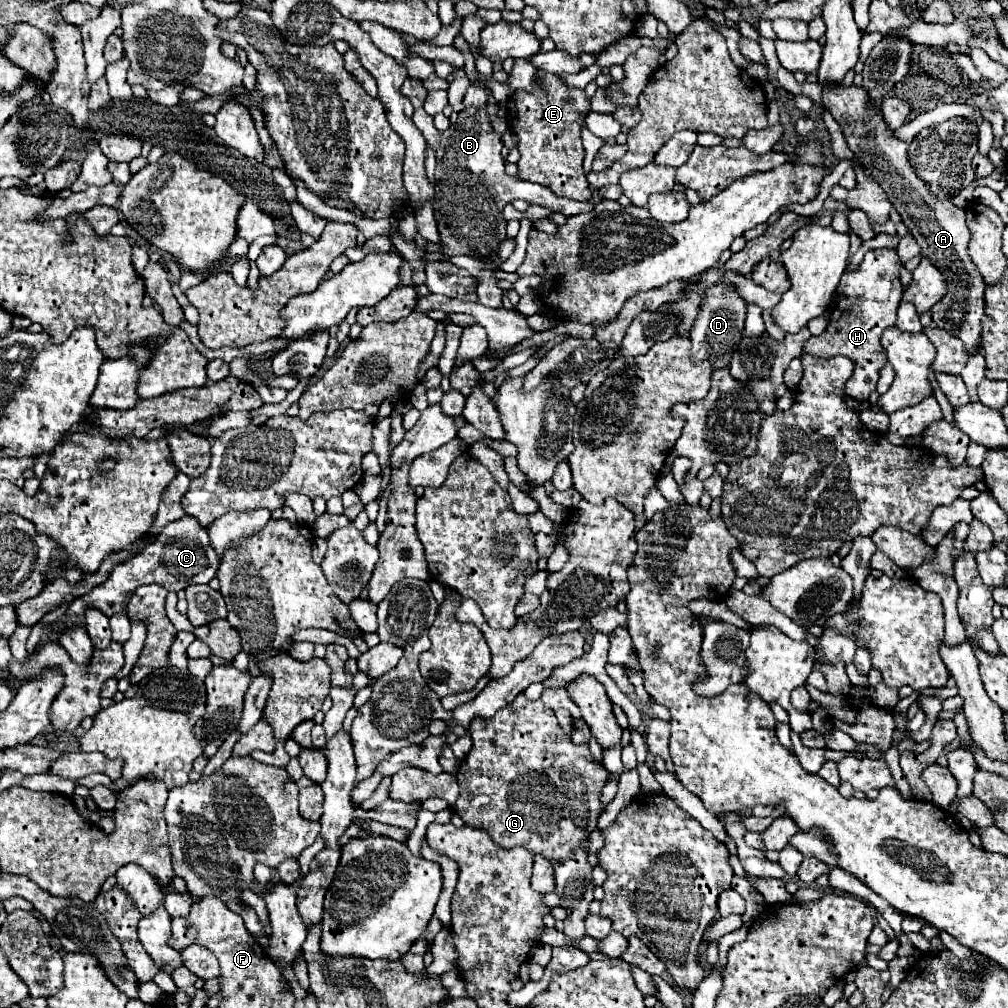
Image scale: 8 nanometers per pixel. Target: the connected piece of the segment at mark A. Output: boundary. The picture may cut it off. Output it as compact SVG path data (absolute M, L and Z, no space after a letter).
M853 85L823 87L823 103L825 109L829 109L831 115L837 119L837 123L841 125L847 145L855 153L855 157L863 163L865 173L873 177L887 193L887 199L901 215L903 225L917 239L921 253L943 273L947 281L947 293L931 307L931 317L935 325L959 337L969 355L977 353L981 349L981 333L983 333L981 319L985 315L983 293L987 285L983 281L983 275L975 269L975 263L967 253L971 231L967 229L965 223L965 211L961 207L955 207L949 201L939 201L931 195L925 181L909 165L907 143L891 135L893 131L885 125L881 111L869 109L865 89Z

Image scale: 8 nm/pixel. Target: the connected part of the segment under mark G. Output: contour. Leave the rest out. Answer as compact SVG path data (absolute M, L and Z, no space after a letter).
M517 695L513 703L499 709L489 719L473 719L469 725L469 733L473 739L473 747L461 761L462 765L457 773L461 795L453 805L455 813L467 825L487 829L495 843L505 849L521 845L531 853L541 853L553 859L557 893L561 895L561 905L567 911L563 933L571 941L581 941L585 937L583 921L589 913L589 903L593 901L595 887L591 879L591 865L587 863L581 841L587 839L591 831L595 831L597 819L605 809L599 801L599 795L607 781L607 771L591 761L587 745L571 743L571 737L563 733L551 709L547 709L541 701L525 699L525 695Z

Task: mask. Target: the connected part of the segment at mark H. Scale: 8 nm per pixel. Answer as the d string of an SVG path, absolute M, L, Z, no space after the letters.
M875 249L867 251L865 259L857 269L847 269L839 281L837 303L831 309L829 323L819 337L811 337L803 345L803 353L815 359L827 359L845 355L855 363L853 375L845 385L845 393L859 403L869 403L869 395L875 391L879 381L879 371L887 363L887 351L881 345L881 335L895 327L897 307L901 303L903 285L899 281L901 261L895 249Z

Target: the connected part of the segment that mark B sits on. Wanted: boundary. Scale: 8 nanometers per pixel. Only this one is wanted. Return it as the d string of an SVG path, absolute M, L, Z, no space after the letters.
M423 109L415 111L413 121L437 155L437 171L435 171L437 183L435 183L433 209L435 209L435 219L437 219L437 229L439 229L439 239L441 239L439 251L445 255L467 255L467 257L473 257L479 261L499 259L499 255L497 255L499 245L507 239L507 235L505 235L507 221L503 219L503 207L515 199L525 199L525 201L531 199L533 201L533 195L527 189L547 189L547 187L529 183L529 181L523 181L523 179L517 179L517 177L511 177L505 173L505 161L501 155L503 141L497 133L493 133L485 109L461 111L457 123L451 125L447 131L435 129L433 117L427 115Z

